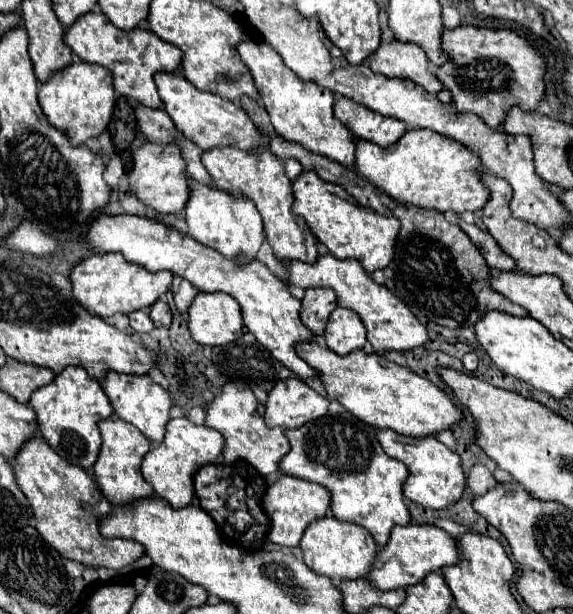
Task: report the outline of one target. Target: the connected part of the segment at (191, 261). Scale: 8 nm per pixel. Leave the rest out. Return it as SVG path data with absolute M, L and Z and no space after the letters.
M99 214L89 230L83 234L83 242L97 254L121 252L127 260L145 266L151 272L169 270L173 276L189 280L201 292L227 292L233 296L243 312L243 324L255 334L255 338L271 350L271 354L301 378L317 378L317 372L295 354L295 342L313 340L313 334L299 320L301 300L293 298L287 284L277 278L263 262L243 262L239 258L223 258L217 250L195 242L189 234L181 234L175 228L147 216L135 214Z

